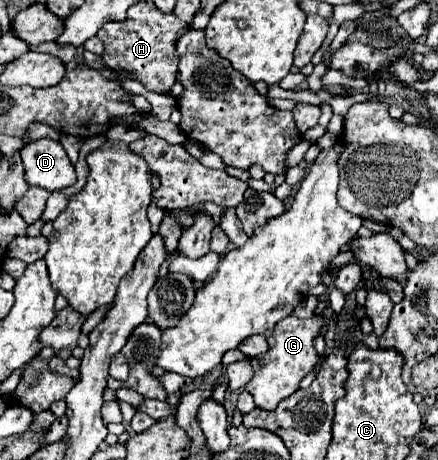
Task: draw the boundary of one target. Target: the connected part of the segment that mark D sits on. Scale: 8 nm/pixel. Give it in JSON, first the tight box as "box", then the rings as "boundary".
{"box":[20,138,76,192],"boundary":[[[40,138],[28,142],[28,146],[20,152],[20,158],[24,164],[24,178],[28,186],[56,192],[76,182],[74,166],[70,164],[62,144],[56,140]]]}

